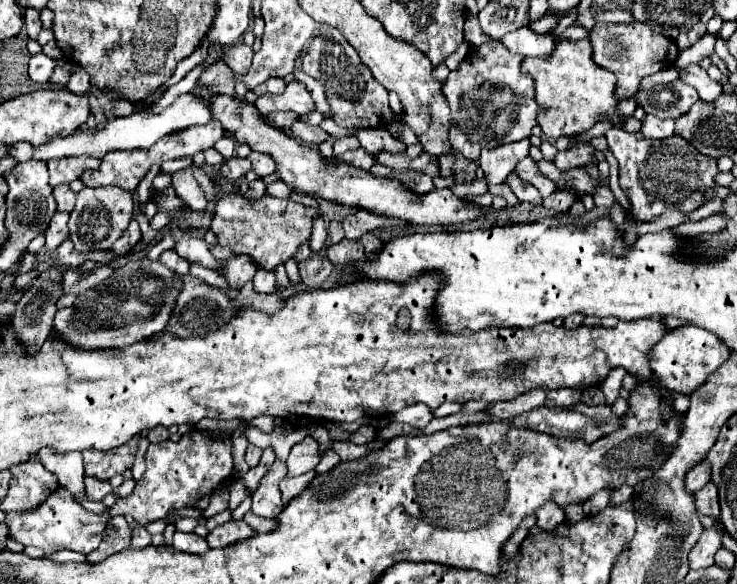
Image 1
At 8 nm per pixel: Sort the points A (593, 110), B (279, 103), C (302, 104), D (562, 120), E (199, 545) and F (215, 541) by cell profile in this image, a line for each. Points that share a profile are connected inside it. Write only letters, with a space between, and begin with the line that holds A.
A D
B C
E
F

